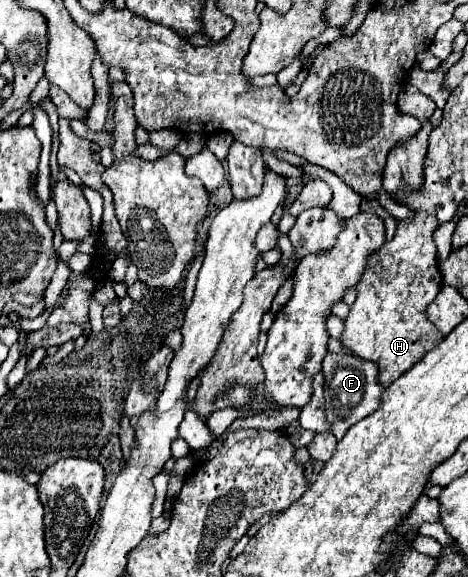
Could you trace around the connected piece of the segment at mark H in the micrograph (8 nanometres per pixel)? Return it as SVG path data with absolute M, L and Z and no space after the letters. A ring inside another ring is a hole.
M415 211L409 219L398 222L394 238L367 259L365 271L355 285L357 299L343 321L345 329L339 341L355 357L373 361L379 367L377 379L383 387L391 385L443 341L437 327L425 319L425 307L443 285L433 241L433 223L439 225L435 215L427 211Z

